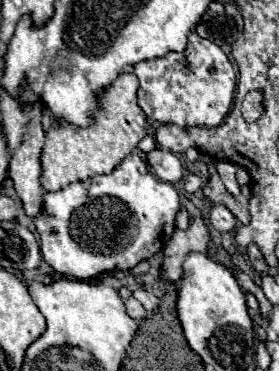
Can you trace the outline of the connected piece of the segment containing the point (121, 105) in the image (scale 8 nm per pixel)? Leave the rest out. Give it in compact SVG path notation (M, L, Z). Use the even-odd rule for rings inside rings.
M121 74L101 96L101 110L95 114L95 124L91 128L75 128L73 124L63 124L63 120L53 120L45 136L45 148L41 156L43 174L41 184L45 190L61 190L77 180L87 180L97 174L111 174L125 156L129 156L139 140L151 130L147 114L137 104L139 80L135 74Z

